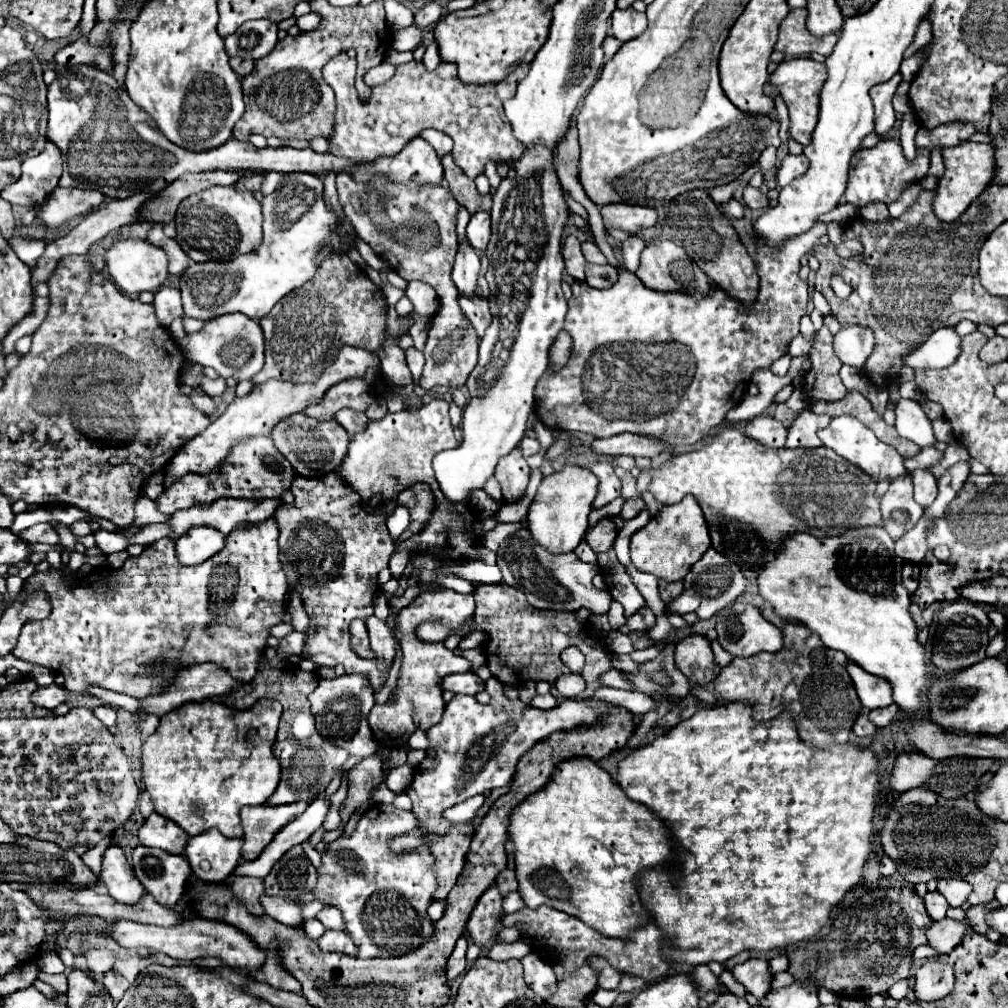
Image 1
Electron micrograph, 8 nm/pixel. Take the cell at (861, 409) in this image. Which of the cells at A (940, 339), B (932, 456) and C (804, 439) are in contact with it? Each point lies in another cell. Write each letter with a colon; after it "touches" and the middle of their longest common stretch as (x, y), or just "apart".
A: apart
B: touches (914, 455)
C: touches (820, 414)

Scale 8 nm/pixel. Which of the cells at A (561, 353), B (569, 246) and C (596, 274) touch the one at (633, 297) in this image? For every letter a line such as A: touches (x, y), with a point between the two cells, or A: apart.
A: touches (569, 354)
B: touches (577, 280)
C: touches (605, 288)

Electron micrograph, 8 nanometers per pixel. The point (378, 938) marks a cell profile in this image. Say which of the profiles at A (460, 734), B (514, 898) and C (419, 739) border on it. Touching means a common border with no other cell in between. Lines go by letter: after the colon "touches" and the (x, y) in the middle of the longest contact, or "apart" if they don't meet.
A: touches (418, 845)
B: apart
C: apart

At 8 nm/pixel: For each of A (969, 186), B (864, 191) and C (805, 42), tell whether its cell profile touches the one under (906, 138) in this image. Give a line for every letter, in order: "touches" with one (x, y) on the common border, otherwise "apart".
A: apart
B: touches (903, 153)
C: apart

